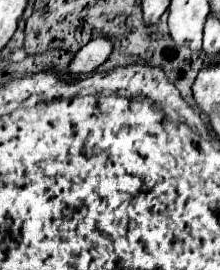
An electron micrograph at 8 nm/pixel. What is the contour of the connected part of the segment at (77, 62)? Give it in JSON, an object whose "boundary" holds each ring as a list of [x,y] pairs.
{"boundary":[[[106,36],[90,40],[86,46],[82,46],[76,54],[76,58],[70,64],[70,74],[88,74],[94,72],[100,64],[108,60],[112,52],[112,42]]]}

